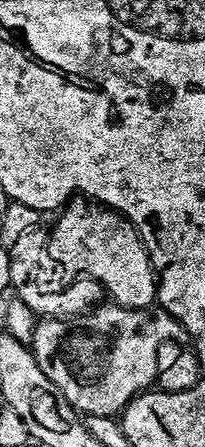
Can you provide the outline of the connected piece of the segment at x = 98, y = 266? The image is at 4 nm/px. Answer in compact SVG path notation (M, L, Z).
M78 197L67 202L61 208L58 220L53 221L51 233L54 240L48 241L48 252L54 260L61 260L64 269L68 269L72 275L81 275L89 272L90 278L94 278L102 287L103 292L115 304L121 307L129 307L132 310L143 310L149 308L156 299L156 272L150 263L150 254L146 251L146 245L142 241L142 236L138 234L134 224L124 215L94 201L87 201Z

